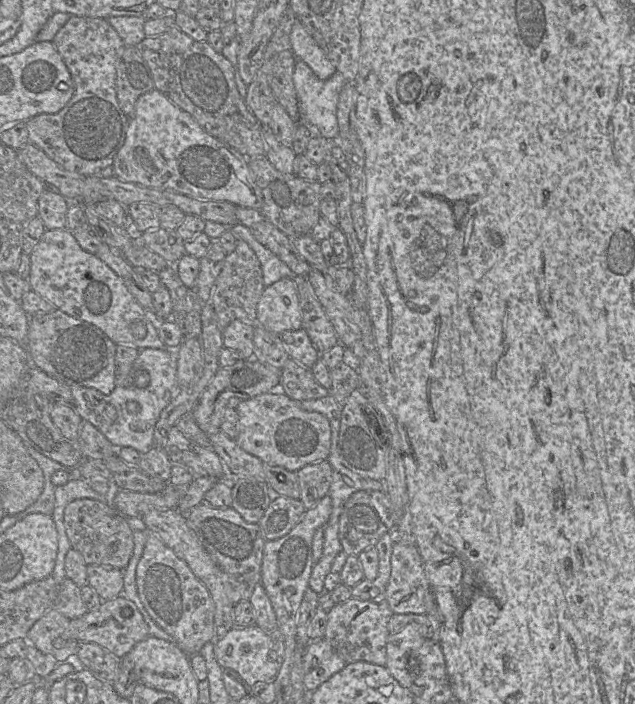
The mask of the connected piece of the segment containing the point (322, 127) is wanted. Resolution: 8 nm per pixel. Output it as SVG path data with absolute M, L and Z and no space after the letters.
M303 61L295 63L293 84L301 118L297 124L314 125L323 138L338 136L337 105L346 79L335 72L325 80L319 79Z

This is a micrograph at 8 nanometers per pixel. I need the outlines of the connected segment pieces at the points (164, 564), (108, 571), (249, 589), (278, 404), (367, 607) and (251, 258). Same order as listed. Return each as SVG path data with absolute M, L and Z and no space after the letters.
M149 530L142 556L136 566L136 587L151 619L174 638L178 647L188 656L199 654L205 644L217 640L215 606L209 591L187 564Z
M88 565L88 586L92 587L103 601L122 595L124 579L122 570L111 566Z
M201 503L185 513L198 541L226 575L233 602L249 601L257 585L261 585L263 548L266 543L258 524L246 522L233 508L217 508Z
M272 390L252 398L241 399L235 409L238 415L236 443L245 452L256 456L264 463L296 472L309 464L327 460L332 445L328 419L320 413L303 410L281 390Z
M350 598L345 602L336 604L327 613L324 639L329 642L346 664L364 661L385 666L386 644L390 636L387 626L393 614L386 603L373 603Z
M239 240L235 249L224 259L221 271L206 302L213 306L220 329L224 329L236 319L256 323L257 303L264 288L265 284L259 259L244 240Z

